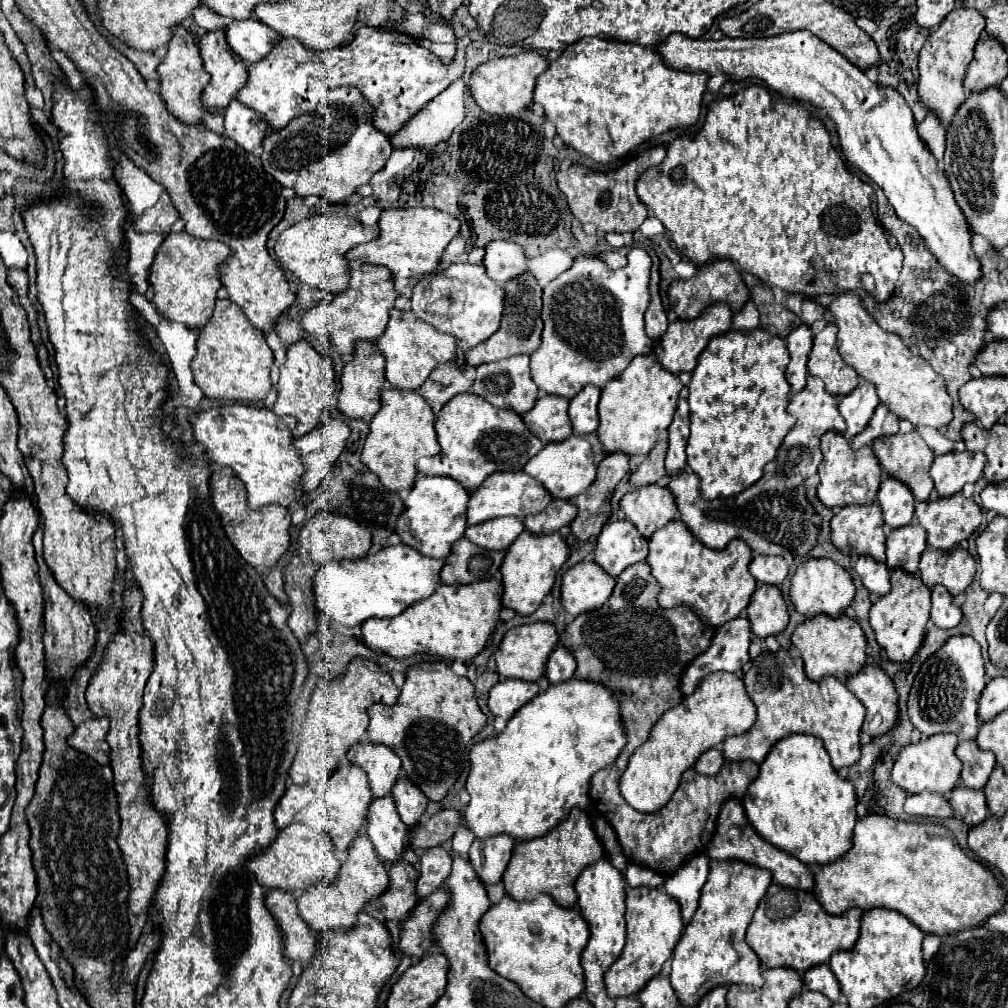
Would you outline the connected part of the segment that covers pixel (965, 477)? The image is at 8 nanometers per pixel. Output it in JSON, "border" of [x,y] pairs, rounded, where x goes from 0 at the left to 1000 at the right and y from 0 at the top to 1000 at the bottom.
{"border":[[[939,449],[928,453],[924,461],[924,475],[934,493],[951,489],[957,479],[967,479],[977,461],[977,451],[973,449]]]}

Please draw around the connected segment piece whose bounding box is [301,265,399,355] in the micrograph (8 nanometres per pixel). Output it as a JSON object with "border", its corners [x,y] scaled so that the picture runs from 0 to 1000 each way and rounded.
{"border":[[[374,263],[352,265],[348,269],[346,281],[348,281],[346,287],[332,293],[330,299],[316,301],[299,314],[299,324],[305,330],[313,332],[316,338],[326,336],[328,344],[336,352],[348,352],[354,338],[374,338],[380,332],[386,318],[386,309],[390,307],[390,301],[396,295],[390,283],[390,273],[384,265]]]}

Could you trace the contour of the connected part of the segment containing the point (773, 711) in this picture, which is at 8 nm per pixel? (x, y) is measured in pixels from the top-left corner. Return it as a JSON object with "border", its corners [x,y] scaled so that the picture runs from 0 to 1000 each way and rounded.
{"border":[[[775,644],[771,648],[759,646],[747,654],[747,660],[737,674],[741,688],[751,701],[751,715],[741,727],[717,735],[717,749],[721,755],[745,753],[757,757],[765,741],[787,727],[805,727],[816,733],[828,763],[844,761],[852,755],[852,727],[858,713],[858,701],[830,672],[818,672],[814,678],[809,678],[799,670],[795,652],[789,646]]]}

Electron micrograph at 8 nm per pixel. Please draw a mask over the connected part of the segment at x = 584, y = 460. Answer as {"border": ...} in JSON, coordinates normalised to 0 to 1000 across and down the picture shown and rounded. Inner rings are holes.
{"border":[[[566,432],[564,436],[561,436],[557,439],[541,441],[531,453],[527,453],[523,457],[519,467],[523,471],[531,473],[533,477],[537,477],[541,481],[541,485],[551,495],[566,495],[570,491],[576,491],[578,487],[584,485],[584,481],[590,477],[590,471],[592,471],[592,463],[590,463],[586,441],[574,432]]]}

